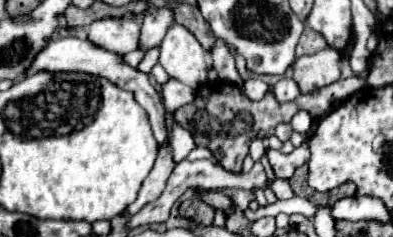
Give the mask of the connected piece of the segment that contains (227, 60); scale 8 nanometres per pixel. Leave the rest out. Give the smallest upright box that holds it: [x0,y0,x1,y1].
[211,41,243,87]

